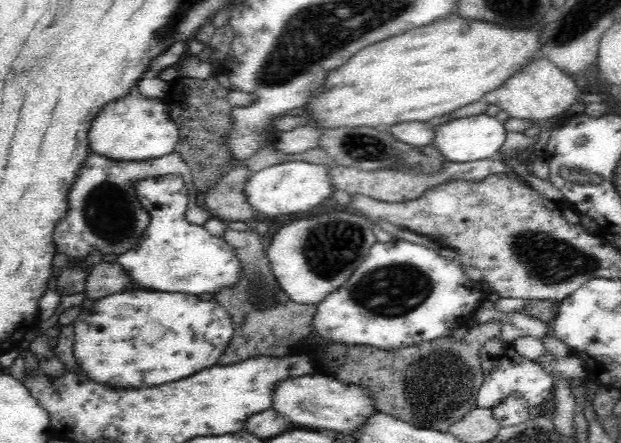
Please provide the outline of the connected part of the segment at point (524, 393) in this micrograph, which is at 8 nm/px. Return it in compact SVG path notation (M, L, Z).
M498 337L490 339L479 350L482 384L478 388L476 402L480 408L490 409L494 404L502 402L506 396L519 396L529 406L538 406L540 402L552 398L553 376L546 372L538 362L524 359L514 351L512 343L500 343Z

